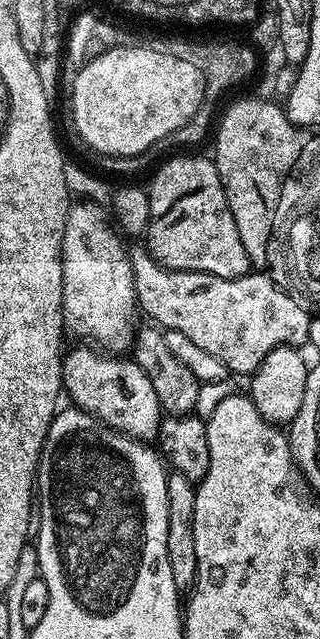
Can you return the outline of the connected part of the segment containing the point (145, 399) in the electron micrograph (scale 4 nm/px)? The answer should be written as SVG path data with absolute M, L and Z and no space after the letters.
M77 346L61 359L61 384L67 398L69 394L73 401L70 403L76 409L87 411L92 418L104 422L112 430L120 430L132 438L156 439L163 411L159 396L155 396L155 388L151 388L151 380L147 380L147 372L143 372L132 357L110 356L93 350Z

